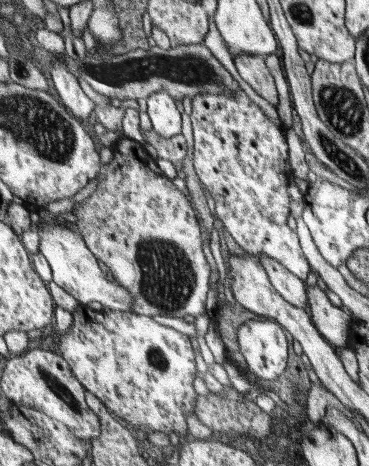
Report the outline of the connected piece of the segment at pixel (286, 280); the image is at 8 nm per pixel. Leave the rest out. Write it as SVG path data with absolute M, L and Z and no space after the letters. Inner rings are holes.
M265 254L258 257L263 261L273 286L281 293L281 296L290 304L309 310L308 286L305 285L305 281L274 258Z

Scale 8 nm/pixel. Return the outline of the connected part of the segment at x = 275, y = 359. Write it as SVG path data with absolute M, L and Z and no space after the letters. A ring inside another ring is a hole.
M262 318L249 320L239 327L237 334L251 373L270 382L283 376L289 360L289 340L281 324Z

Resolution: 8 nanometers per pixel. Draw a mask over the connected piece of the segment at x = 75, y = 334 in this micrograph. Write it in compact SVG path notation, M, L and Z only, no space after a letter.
M82 305L78 310L72 313L74 315L75 324L69 328L67 334L57 337L56 348L65 360L69 362L73 375L84 385L88 392L92 392L97 398L103 401L106 407L113 412L119 418L129 422L134 428L141 429L143 433L163 433L165 437L171 433L176 433L180 437L181 441L187 441L190 439L189 424L187 424L187 416L196 412L196 401L199 398L199 394L195 393L195 378L197 378L197 358L195 358L195 352L197 346L193 339L177 331L175 328L170 328L159 324L153 317L146 315L139 315L133 311L100 311L95 305Z

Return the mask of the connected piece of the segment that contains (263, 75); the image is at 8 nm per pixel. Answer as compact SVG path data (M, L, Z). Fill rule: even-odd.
M235 55L233 61L239 75L249 86L274 107L280 105L276 80L266 63L266 55Z

